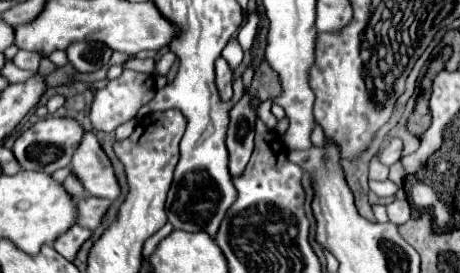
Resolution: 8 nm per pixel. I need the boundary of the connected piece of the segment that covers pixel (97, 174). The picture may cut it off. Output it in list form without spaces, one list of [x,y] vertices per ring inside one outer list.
[[[85,132],[71,160],[71,174],[83,184],[85,192],[97,198],[117,198],[119,186],[107,154],[93,132]]]

